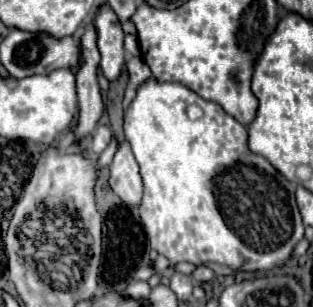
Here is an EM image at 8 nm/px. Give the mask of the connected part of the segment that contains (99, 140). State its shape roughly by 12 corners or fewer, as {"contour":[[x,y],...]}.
{"contour":[[98,126],[92,136],[92,154],[100,154],[112,138],[108,126]]}

